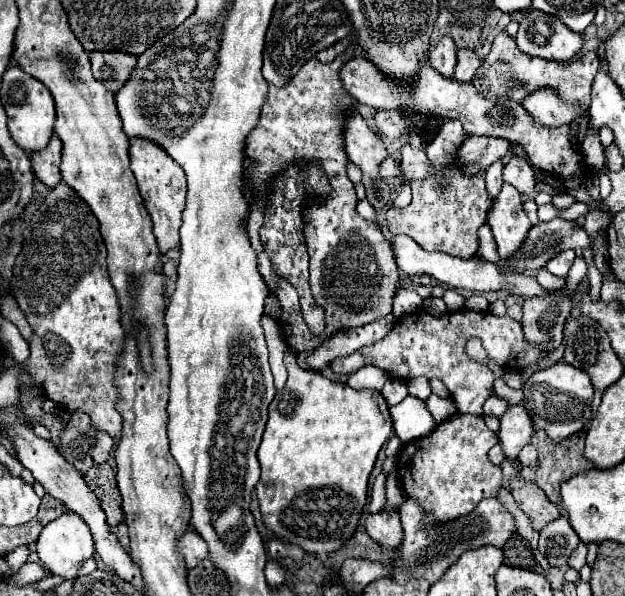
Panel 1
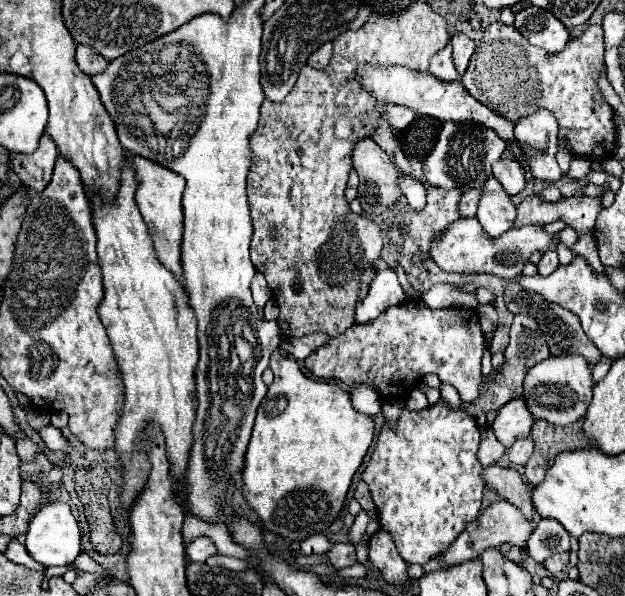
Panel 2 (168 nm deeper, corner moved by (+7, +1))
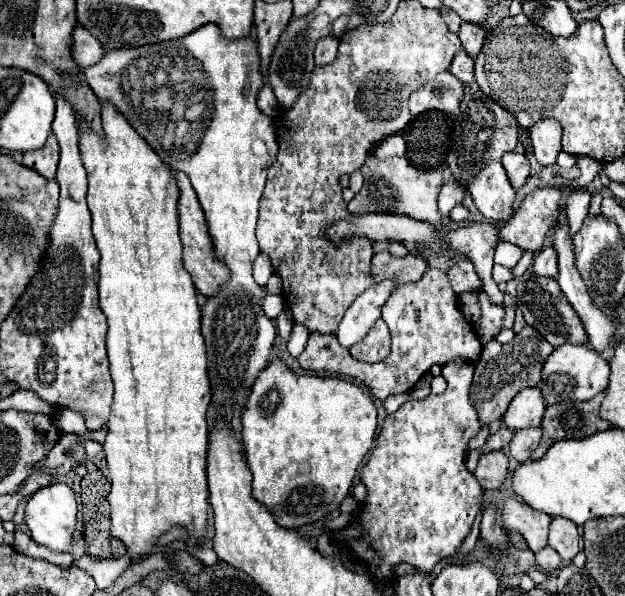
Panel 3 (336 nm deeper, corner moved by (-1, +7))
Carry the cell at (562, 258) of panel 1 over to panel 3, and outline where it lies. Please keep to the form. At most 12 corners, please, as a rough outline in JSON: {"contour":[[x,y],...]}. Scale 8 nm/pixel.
{"contour":[[552,246],[536,254],[532,268],[536,276],[558,274],[556,252]]}

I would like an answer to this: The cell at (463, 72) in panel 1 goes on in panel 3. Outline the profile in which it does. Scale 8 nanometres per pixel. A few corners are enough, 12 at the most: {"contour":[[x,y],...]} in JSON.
{"contour":[[462,22],[458,38],[468,56],[476,58],[484,44],[482,26]]}

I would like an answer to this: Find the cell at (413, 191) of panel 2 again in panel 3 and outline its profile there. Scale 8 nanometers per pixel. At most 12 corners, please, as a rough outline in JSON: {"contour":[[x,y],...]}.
{"contour":[[450,180],[440,190],[438,208],[444,216],[466,200],[466,188]]}

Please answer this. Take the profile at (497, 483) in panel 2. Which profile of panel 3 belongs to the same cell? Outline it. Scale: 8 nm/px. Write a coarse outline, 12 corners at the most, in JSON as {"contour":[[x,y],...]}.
{"contour":[[504,452],[480,454],[474,476],[498,490],[508,474]]}

